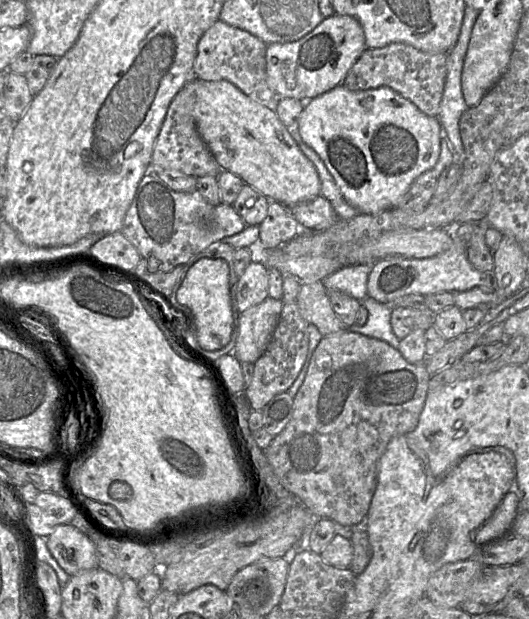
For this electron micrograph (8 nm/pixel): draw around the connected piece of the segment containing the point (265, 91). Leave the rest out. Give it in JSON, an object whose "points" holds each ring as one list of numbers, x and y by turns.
{"points":[[218,19,198,42,193,78,206,81,227,80,252,100,275,111,276,95,267,84,267,44,258,37]]}

